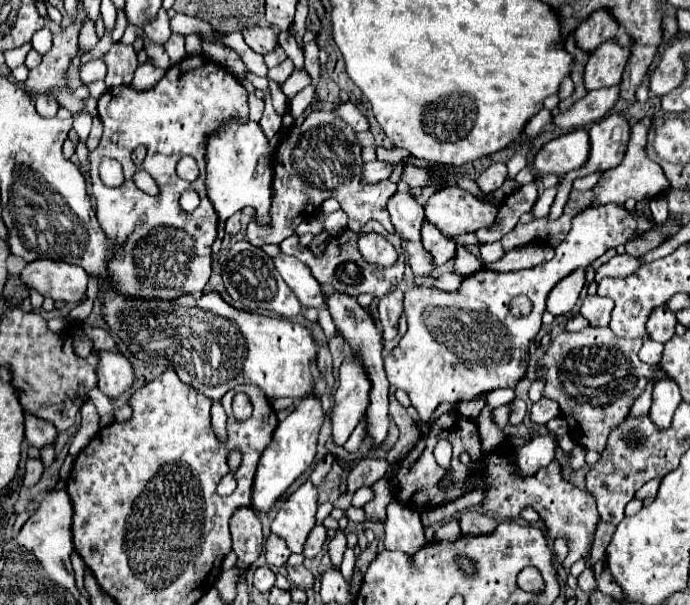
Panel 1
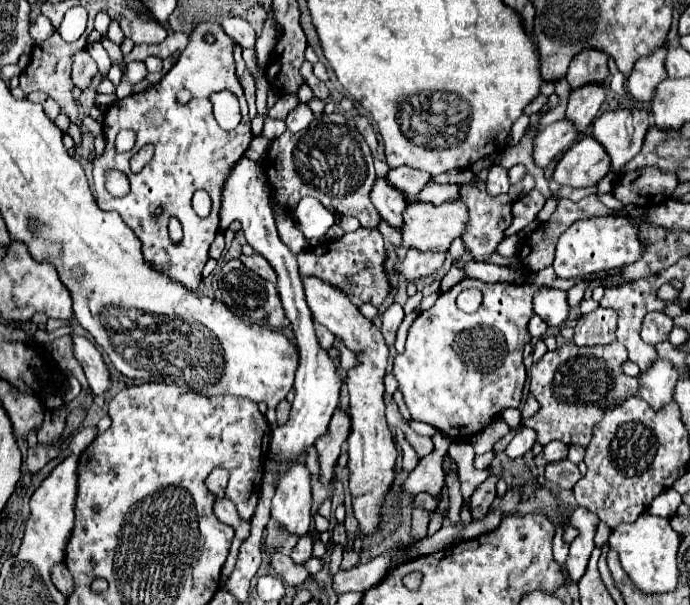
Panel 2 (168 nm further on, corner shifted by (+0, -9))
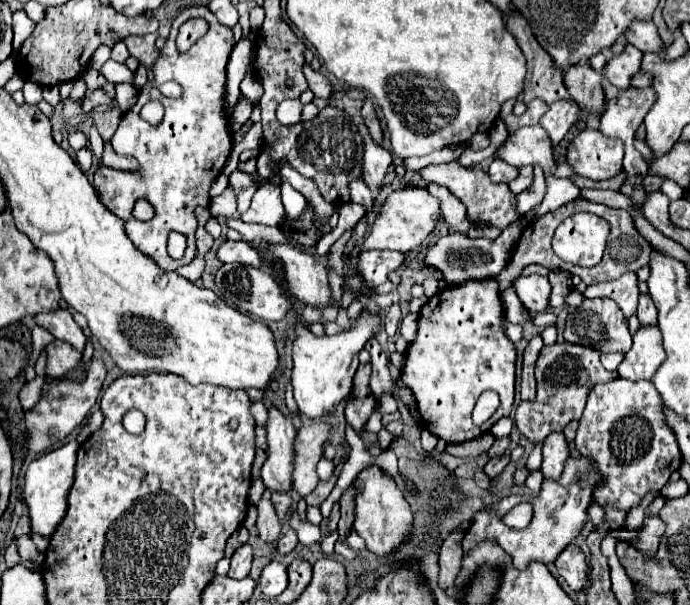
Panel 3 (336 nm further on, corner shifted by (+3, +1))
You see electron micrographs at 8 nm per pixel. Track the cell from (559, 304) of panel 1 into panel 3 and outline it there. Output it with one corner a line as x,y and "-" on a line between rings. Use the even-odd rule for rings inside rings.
533,274
533,276
519,276
513,282
517,296
521,302
529,308
529,312
537,314
549,308
549,296
551,296
551,284
549,278

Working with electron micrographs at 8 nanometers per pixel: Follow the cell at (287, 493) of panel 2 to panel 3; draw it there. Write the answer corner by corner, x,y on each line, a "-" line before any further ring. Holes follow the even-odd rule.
269,410
267,422
267,442
269,442
269,458
263,464
261,476
269,492
285,492
291,488
291,472
295,468
295,428
287,416
279,410

